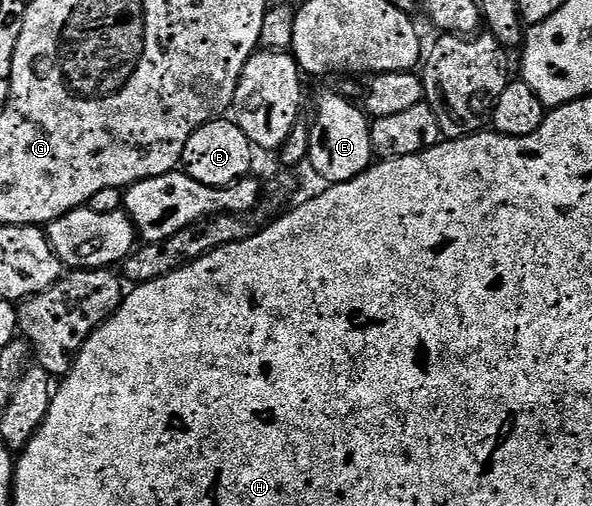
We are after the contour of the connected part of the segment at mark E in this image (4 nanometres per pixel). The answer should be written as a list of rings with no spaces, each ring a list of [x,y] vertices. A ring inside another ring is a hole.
[[[334,92],[318,100],[318,117],[315,118],[314,128],[310,132],[308,164],[326,179],[327,185],[343,184],[356,178],[371,167],[375,159],[370,137],[371,121],[359,105],[358,108],[352,101],[345,100]]]

